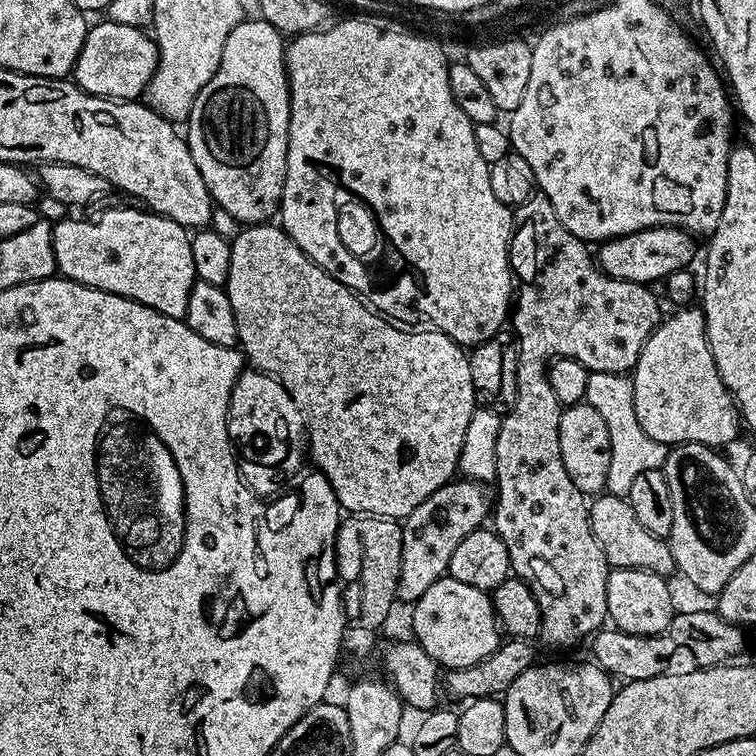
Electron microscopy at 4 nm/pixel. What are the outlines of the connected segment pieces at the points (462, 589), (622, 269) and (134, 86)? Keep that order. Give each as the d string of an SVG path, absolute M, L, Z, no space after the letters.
M446 575L434 582L434 586L411 605L410 612L415 643L420 644L441 669L474 666L474 662L482 662L482 658L494 654L502 643L502 629L492 608L491 595L466 586L466 582L458 582L453 576Z
M659 224L653 228L643 228L625 236L616 236L599 245L598 263L607 276L634 282L655 285L663 282L674 270L689 267L696 256L697 237L686 228L675 228L669 224Z
M107 18L101 20L101 24L93 23L86 34L86 42L76 59L75 83L90 94L114 100L143 97L160 61L155 39L143 27L119 24Z

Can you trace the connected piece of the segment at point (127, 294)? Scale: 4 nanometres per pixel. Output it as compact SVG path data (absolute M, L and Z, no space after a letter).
M137 206L130 210L110 210L109 212L101 212L95 218L96 220L75 220L69 218L67 220L55 221L52 225L52 245L54 246L54 254L56 255L56 266L59 275L66 280L73 280L79 284L85 284L91 288L97 288L103 292L110 294L118 294L122 298L130 298L134 302L138 302L142 306L150 306L154 310L158 310L162 314L166 314L175 320L183 320L186 314L186 308L190 306L190 290L196 285L196 271L194 270L194 257L190 255L190 242L192 241L189 229L184 228L178 222L174 222L170 218L160 216L157 212L145 210L143 207Z

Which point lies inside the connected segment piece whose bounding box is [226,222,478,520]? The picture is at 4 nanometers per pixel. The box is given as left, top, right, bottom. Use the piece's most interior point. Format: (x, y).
(387, 411)

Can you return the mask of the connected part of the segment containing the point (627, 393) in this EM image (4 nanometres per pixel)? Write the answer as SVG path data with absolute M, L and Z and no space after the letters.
M589 372L584 400L594 406L598 414L602 414L606 421L606 430L610 430L610 474L607 491L614 496L627 497L638 474L655 468L663 469L666 446L662 442L654 442L654 438L650 438L646 430L642 430L638 414L634 414L634 386L627 375Z

